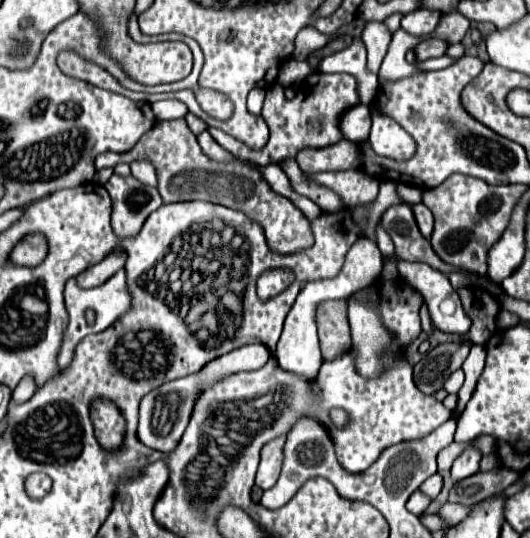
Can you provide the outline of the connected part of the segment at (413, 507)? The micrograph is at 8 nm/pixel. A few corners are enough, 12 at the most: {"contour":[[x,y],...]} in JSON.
{"contour":[[419,490],[407,502],[411,514],[421,516],[429,506],[429,498]]}

